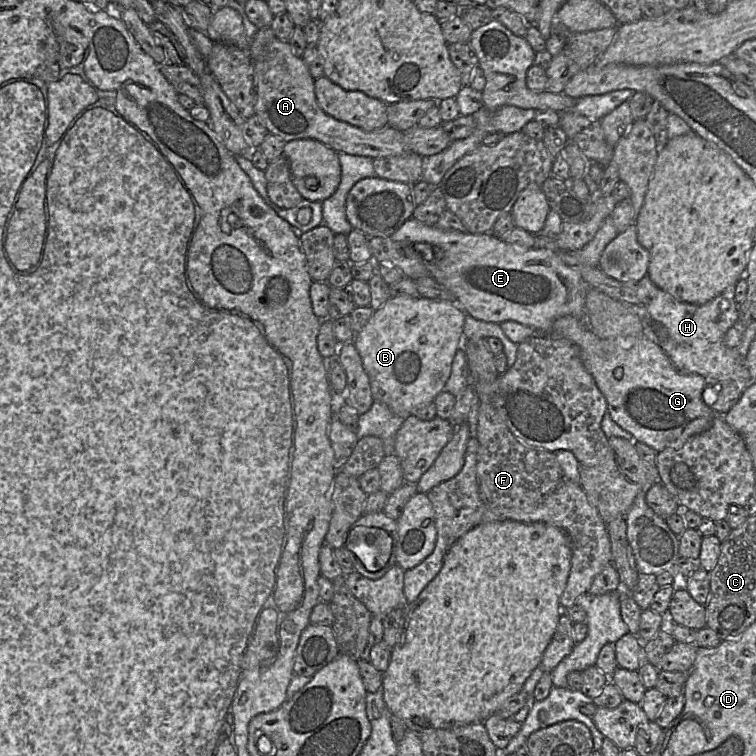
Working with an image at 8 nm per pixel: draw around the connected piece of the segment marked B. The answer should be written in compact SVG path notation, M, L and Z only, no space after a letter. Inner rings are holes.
M425 297L389 298L353 339L370 381L373 399L384 403L397 416L407 417L445 390L456 352L463 347L466 312L457 304Z

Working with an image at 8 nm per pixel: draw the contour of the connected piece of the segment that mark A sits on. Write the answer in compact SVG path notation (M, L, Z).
M274 37L269 42L251 41L248 49L253 65L253 82L256 94L255 114L269 133L284 142L297 139L314 139L336 152L365 156L373 159L408 153L404 132L385 126L375 131L364 131L326 114L318 105L315 79L301 57L297 57L288 42Z

